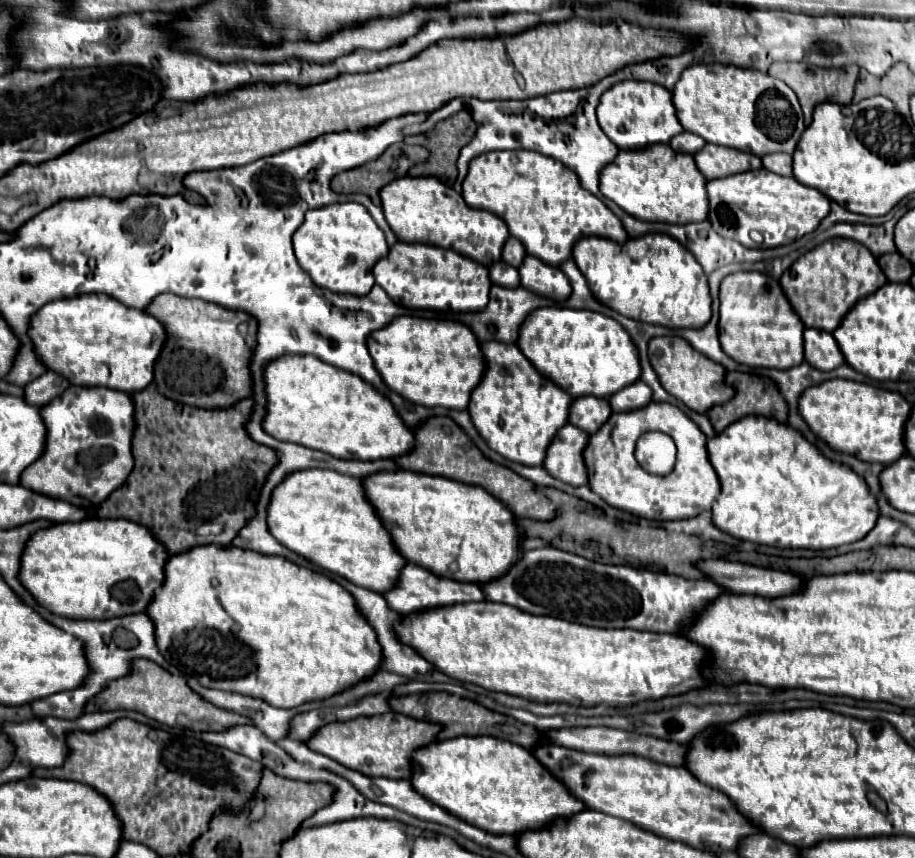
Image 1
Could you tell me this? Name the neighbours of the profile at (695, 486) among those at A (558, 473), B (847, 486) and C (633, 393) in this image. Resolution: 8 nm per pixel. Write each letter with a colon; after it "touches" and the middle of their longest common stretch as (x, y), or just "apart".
A: touches (584, 460)
B: touches (715, 473)
C: touches (633, 409)

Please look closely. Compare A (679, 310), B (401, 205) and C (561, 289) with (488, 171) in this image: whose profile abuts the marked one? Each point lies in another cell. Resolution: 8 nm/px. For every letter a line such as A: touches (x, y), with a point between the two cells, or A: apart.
A: touches (596, 236)
B: touches (487, 210)
C: touches (542, 260)

